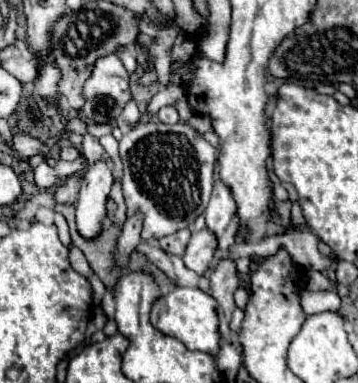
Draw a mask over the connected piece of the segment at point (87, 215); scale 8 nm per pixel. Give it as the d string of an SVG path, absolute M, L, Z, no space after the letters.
M98 161L86 169L76 201L76 227L84 239L100 237L106 223L106 199L112 189L108 163Z

